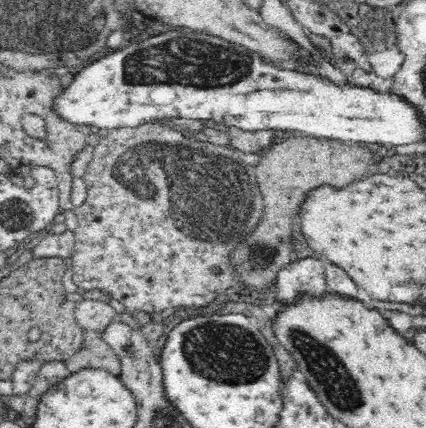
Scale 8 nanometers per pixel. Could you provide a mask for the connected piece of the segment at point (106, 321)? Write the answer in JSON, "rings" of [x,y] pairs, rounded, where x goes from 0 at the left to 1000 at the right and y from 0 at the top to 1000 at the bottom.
{"rings":[[[195,699],[176,722],[181,755],[200,771],[239,778],[256,757],[277,748],[277,734],[256,708],[221,699]]]}

